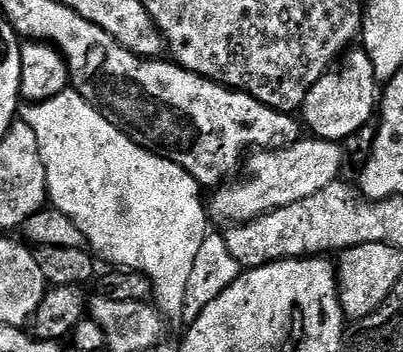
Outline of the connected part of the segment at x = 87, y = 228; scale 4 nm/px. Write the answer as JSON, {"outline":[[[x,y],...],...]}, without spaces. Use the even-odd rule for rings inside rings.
{"outline":[[[66,89],[42,103],[22,106],[19,119],[35,129],[39,157],[45,170],[45,190],[52,207],[59,213],[67,213],[67,217],[75,221],[79,233],[83,233],[88,250],[98,260],[106,259],[114,268],[146,275],[153,287],[151,299],[157,310],[166,320],[180,320],[195,257],[211,231],[207,203],[203,195],[201,199],[201,184],[170,159],[131,141],[78,91]]]}

